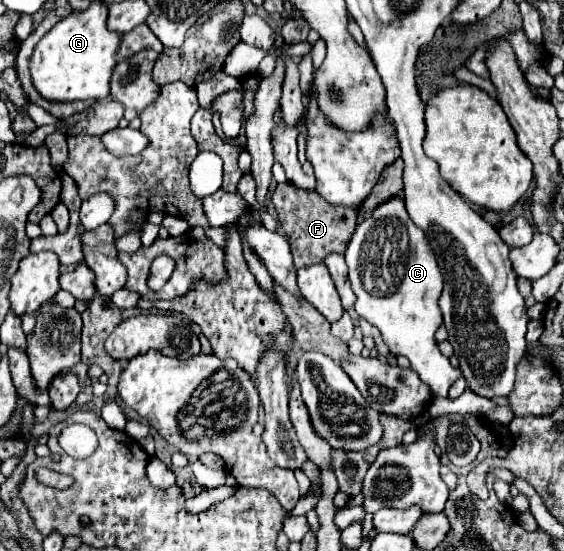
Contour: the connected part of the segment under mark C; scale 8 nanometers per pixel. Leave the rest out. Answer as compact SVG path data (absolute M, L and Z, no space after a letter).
M390 198L388 202L380 204L370 216L366 216L358 224L344 256L346 256L346 264L350 270L352 290L358 298L356 300L358 316L366 318L372 326L376 326L380 330L386 346L390 348L390 352L394 356L406 356L410 360L410 368L420 376L422 382L426 382L430 386L434 396L438 396L438 398L448 396L448 388L460 376L460 370L450 366L450 360L440 354L436 340L434 340L434 332L442 324L438 300L442 294L444 278L442 278L442 272L434 258L434 252L428 246L424 232L414 226L414 222L410 220L410 216L404 208L404 202L400 198Z

